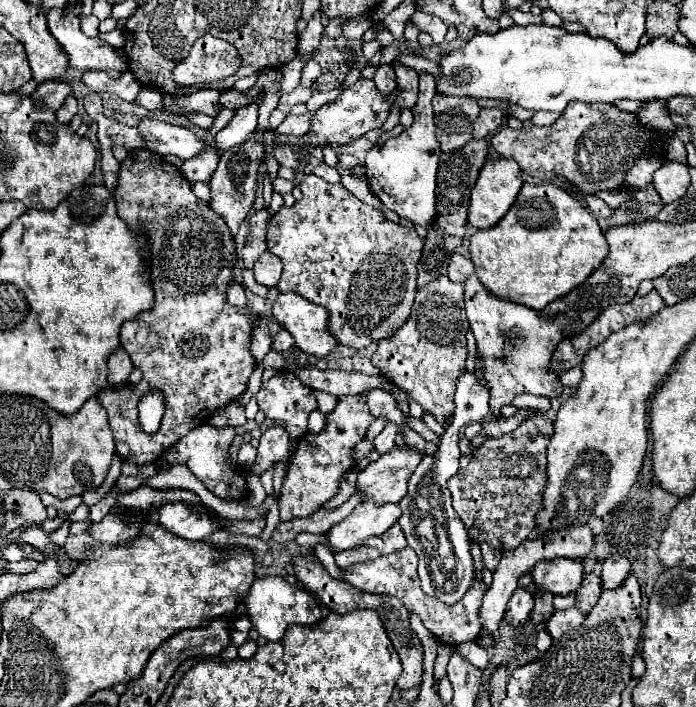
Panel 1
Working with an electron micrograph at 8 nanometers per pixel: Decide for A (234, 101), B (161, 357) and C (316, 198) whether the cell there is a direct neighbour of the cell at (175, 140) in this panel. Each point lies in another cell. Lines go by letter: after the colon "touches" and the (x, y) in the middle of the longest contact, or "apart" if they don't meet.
A: apart
B: touches (155, 151)
C: apart

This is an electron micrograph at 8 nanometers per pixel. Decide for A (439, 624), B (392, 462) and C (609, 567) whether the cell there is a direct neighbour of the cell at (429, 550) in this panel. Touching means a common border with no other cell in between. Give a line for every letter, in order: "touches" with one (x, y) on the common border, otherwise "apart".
A: touches (430, 594)
B: touches (409, 479)
C: apart

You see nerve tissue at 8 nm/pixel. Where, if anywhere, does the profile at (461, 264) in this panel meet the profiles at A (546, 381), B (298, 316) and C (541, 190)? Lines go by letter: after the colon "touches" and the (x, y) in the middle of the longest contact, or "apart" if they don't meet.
A: touches (468, 276)
B: apart
C: touches (473, 264)

